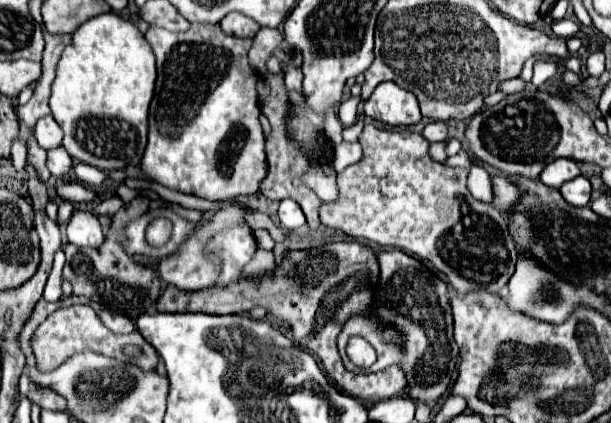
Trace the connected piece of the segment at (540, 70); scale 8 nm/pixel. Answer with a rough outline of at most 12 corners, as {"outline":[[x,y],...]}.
{"outline":[[538,61],[532,85],[542,85],[556,73],[556,65]]}

